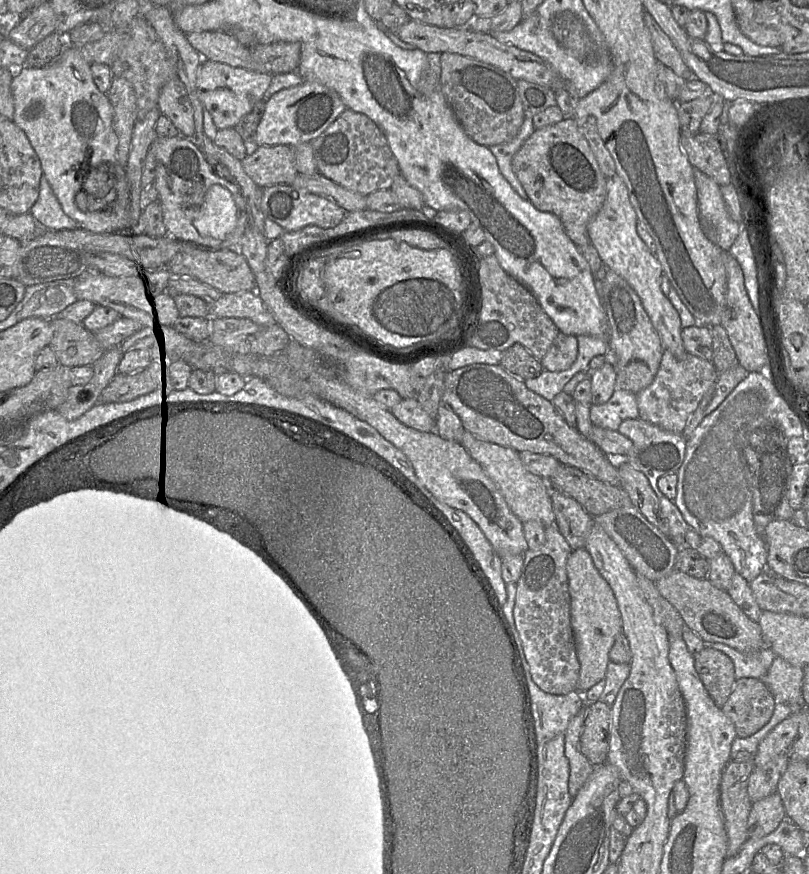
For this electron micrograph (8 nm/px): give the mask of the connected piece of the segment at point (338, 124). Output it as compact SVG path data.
M345 109L321 135L309 143L320 174L363 196L390 189L394 178L400 173L397 159L382 130L369 117L351 109Z

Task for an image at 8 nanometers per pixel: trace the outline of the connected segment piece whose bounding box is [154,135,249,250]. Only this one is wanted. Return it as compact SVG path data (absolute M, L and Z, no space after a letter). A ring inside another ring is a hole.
M182 135L171 138L157 136L154 141L154 154L157 161L154 186L158 191L157 200L162 206L168 235L212 250L221 250L230 246L240 248L240 239L248 224L249 206L239 186L219 175L207 161L199 146L192 139ZM216 184L224 186L232 193L238 208L237 226L225 240L202 235L194 225L194 219L201 209L208 190Z

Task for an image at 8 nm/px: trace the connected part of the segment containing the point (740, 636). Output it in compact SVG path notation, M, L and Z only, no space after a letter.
M674 569L668 576L656 581L655 585L660 594L679 612L685 626L704 642L720 642L743 653L765 647L759 624L735 604L727 591L715 587L707 578L698 579Z

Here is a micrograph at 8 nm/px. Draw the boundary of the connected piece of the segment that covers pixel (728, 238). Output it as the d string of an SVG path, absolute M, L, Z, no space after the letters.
M692 167L698 204L698 218L705 236L723 251L729 251L740 225L728 213L720 186L698 168Z

